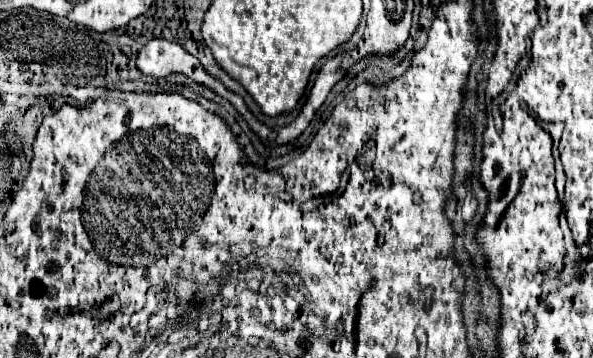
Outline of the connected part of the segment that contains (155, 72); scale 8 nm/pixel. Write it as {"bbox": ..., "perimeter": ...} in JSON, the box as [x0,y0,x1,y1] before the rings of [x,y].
{"bbox":[137,38,231,98],"perimeter":[[[163,38],[149,40],[137,54],[137,70],[145,76],[153,78],[165,78],[169,74],[185,74],[187,78],[195,80],[197,84],[219,92],[225,98],[231,98],[231,94],[221,86],[219,80],[209,76],[199,60],[191,56],[187,50],[183,50],[175,42],[167,42]]]}

